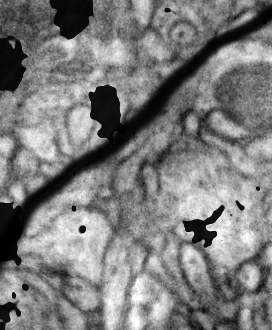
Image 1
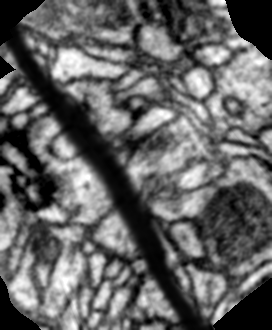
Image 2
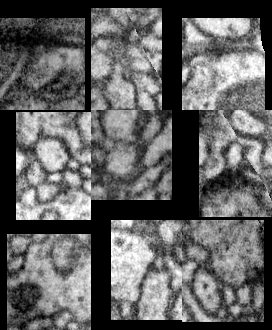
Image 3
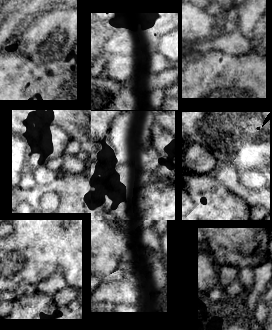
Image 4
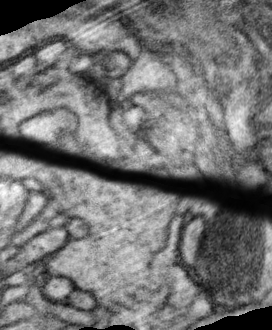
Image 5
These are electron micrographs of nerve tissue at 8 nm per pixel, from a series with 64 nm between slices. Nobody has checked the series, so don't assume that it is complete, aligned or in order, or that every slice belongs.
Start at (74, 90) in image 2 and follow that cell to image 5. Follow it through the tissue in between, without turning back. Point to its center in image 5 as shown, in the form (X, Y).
(166, 135)

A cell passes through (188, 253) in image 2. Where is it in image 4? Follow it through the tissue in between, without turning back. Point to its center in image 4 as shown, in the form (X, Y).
(197, 159)

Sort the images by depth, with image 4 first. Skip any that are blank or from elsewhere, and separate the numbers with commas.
4, 3, 1, 5, 2

